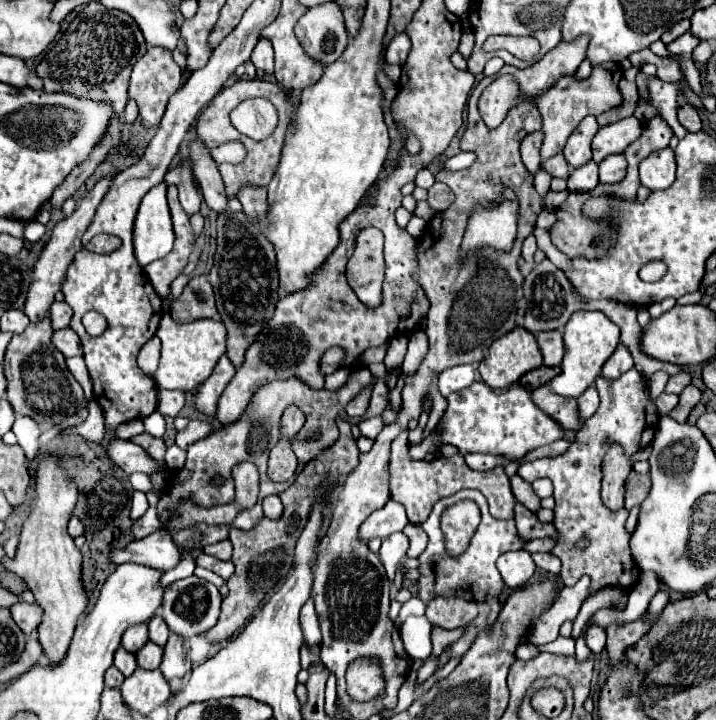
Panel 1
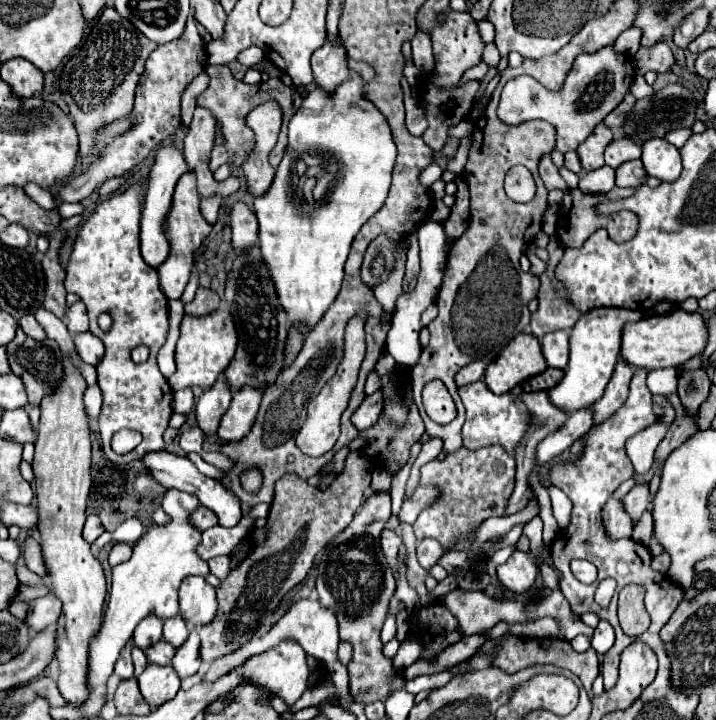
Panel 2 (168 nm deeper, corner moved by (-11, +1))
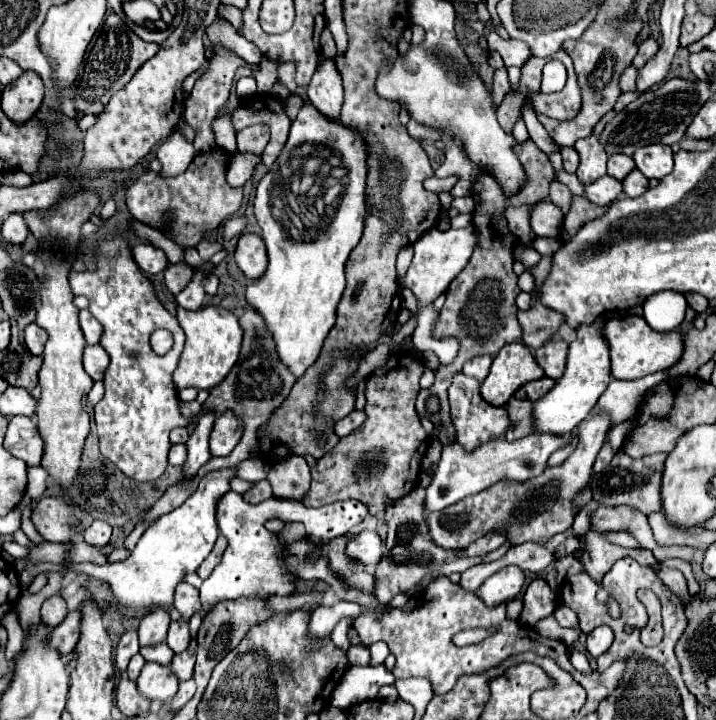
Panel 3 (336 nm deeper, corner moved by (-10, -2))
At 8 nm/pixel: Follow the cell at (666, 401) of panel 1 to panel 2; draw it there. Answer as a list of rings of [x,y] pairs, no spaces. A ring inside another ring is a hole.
[[[675,368],[658,369],[658,371],[648,373],[648,389],[654,395],[676,393],[676,381],[678,381],[678,375]]]

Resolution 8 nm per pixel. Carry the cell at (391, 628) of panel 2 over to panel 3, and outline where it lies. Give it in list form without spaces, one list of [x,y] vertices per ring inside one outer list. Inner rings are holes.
[[[377,642],[377,644],[371,644],[369,646],[369,652],[371,652],[371,660],[369,660],[369,666],[379,666],[385,662],[385,658],[389,656],[389,648],[385,642]]]

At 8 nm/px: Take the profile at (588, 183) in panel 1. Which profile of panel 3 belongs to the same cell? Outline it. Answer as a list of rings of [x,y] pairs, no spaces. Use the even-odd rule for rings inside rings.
[[[603,176],[595,182],[591,182],[589,186],[585,186],[585,196],[589,202],[593,202],[597,206],[607,206],[623,196],[623,186],[619,180],[611,178],[611,176]]]

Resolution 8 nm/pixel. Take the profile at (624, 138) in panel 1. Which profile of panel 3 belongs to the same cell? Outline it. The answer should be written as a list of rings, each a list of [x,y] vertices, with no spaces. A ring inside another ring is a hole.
[[[623,154],[609,156],[609,162],[607,162],[607,174],[609,176],[623,180],[633,168],[635,168],[635,162],[631,160],[631,156],[623,156]]]

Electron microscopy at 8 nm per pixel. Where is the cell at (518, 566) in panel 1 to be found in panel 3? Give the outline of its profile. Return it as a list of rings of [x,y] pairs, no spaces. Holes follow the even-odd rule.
[[[507,566],[489,576],[479,586],[479,590],[475,590],[475,596],[481,598],[485,606],[497,606],[513,600],[521,592],[523,582],[525,582],[523,570],[519,570],[517,566]]]

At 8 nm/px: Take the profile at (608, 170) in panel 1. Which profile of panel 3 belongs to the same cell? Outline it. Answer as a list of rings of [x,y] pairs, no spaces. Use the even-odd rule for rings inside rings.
[[[633,170],[625,180],[623,180],[623,190],[627,196],[631,198],[637,198],[641,194],[645,194],[649,188],[649,180],[639,172],[639,170]]]

